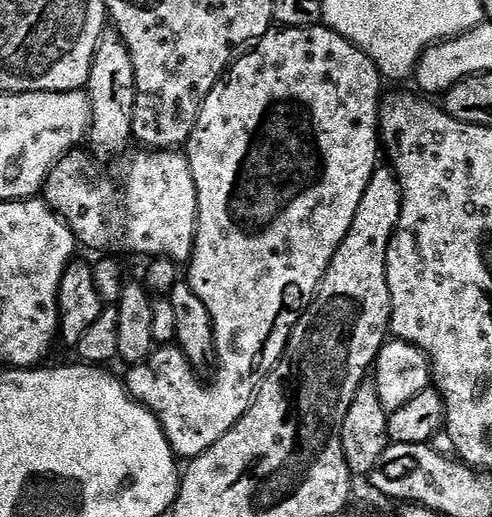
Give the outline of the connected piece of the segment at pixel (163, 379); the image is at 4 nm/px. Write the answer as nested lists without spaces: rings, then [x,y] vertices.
[[[327,25],[319,26],[289,26],[287,28],[273,28],[255,43],[247,52],[241,53],[224,71],[224,75],[216,81],[214,88],[210,92],[210,96],[206,96],[206,100],[200,105],[200,114],[196,117],[196,123],[192,129],[192,134],[188,137],[186,143],[186,153],[188,155],[188,163],[190,164],[190,172],[194,176],[194,184],[196,185],[196,199],[198,200],[198,208],[196,209],[196,243],[192,249],[192,256],[187,263],[186,281],[194,288],[194,292],[198,292],[198,300],[202,300],[202,304],[206,304],[206,312],[210,312],[210,320],[214,328],[214,336],[216,337],[216,361],[214,370],[216,379],[204,387],[199,382],[197,371],[192,369],[192,365],[186,360],[186,356],[180,351],[179,346],[175,344],[164,344],[159,348],[153,349],[152,355],[144,362],[134,362],[127,367],[128,375],[123,375],[122,381],[124,387],[128,389],[128,395],[140,402],[148,411],[156,417],[162,424],[162,428],[166,432],[166,440],[170,444],[170,448],[176,453],[177,459],[191,460],[202,456],[202,452],[206,452],[206,448],[214,448],[214,444],[218,444],[218,440],[222,440],[222,436],[226,436],[226,432],[230,432],[230,428],[234,428],[234,424],[238,424],[238,420],[242,420],[244,413],[250,408],[256,391],[260,389],[263,378],[274,369],[280,362],[280,357],[284,355],[285,348],[288,347],[288,341],[292,335],[293,328],[300,322],[300,315],[304,312],[304,307],[311,304],[312,299],[316,297],[316,292],[320,288],[324,275],[328,272],[328,266],[334,260],[334,256],[338,252],[338,248],[342,244],[342,240],[346,240],[346,236],[350,232],[350,224],[354,224],[354,216],[358,212],[358,204],[362,204],[362,196],[366,192],[366,188],[370,184],[370,176],[374,176],[374,172],[378,169],[376,162],[376,153],[382,150],[382,135],[380,132],[380,104],[382,101],[382,93],[380,94],[380,82],[382,83],[382,75],[380,69],[370,60],[370,56],[366,56],[366,52],[362,52],[353,42],[346,40],[336,30],[328,29]]]

